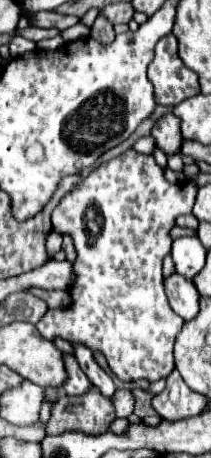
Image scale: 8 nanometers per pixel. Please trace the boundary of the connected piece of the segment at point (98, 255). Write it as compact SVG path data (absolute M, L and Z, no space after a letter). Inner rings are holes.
M134 149L100 165L84 177L84 183L68 193L52 211L54 233L70 235L76 247L76 261L72 265L76 279L70 289L72 303L66 309L48 311L36 325L40 335L50 341L60 337L72 345L84 345L90 351L104 353L112 373L122 381L146 379L148 383L156 383L158 379L164 379L174 369L172 347L184 321L168 305L162 261L172 247L170 229L176 225L176 217L192 213L194 197L194 183L184 181L180 185L170 185L154 157L136 153Z

